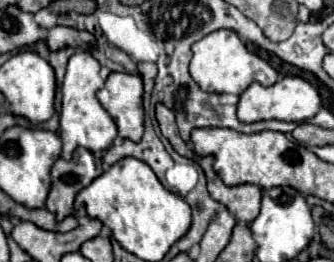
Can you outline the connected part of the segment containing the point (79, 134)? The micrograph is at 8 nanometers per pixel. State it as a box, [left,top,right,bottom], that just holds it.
[59,50,117,160]

